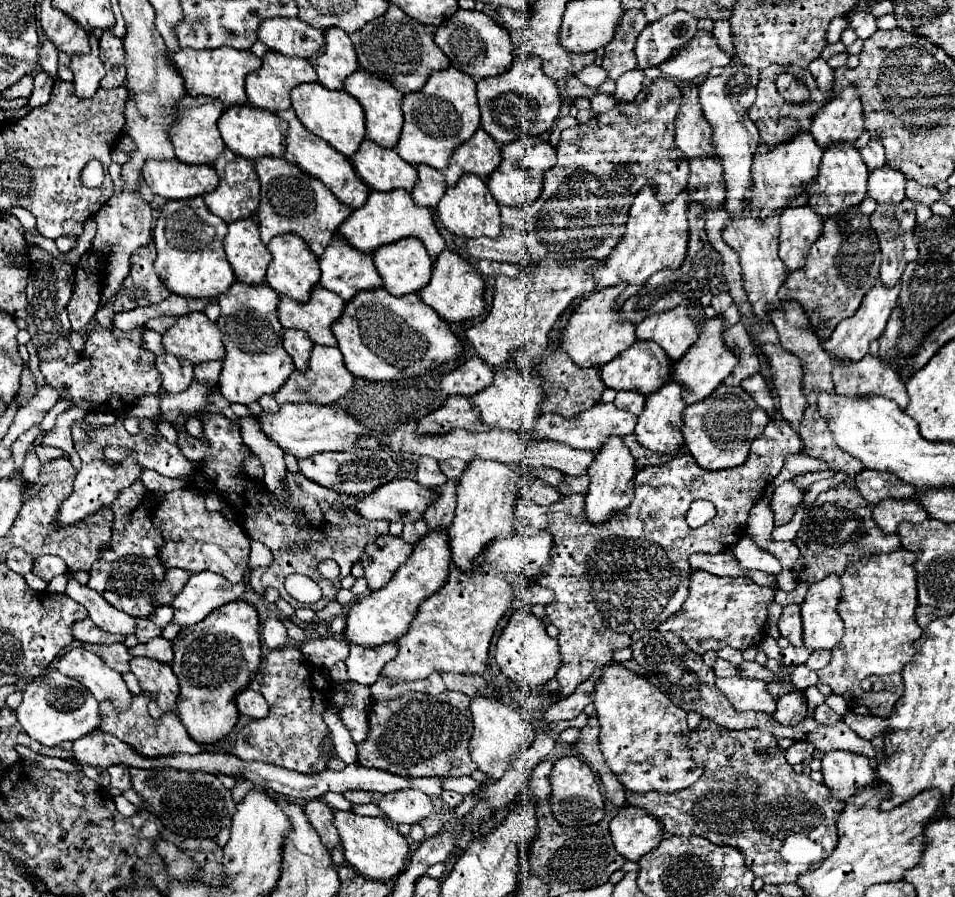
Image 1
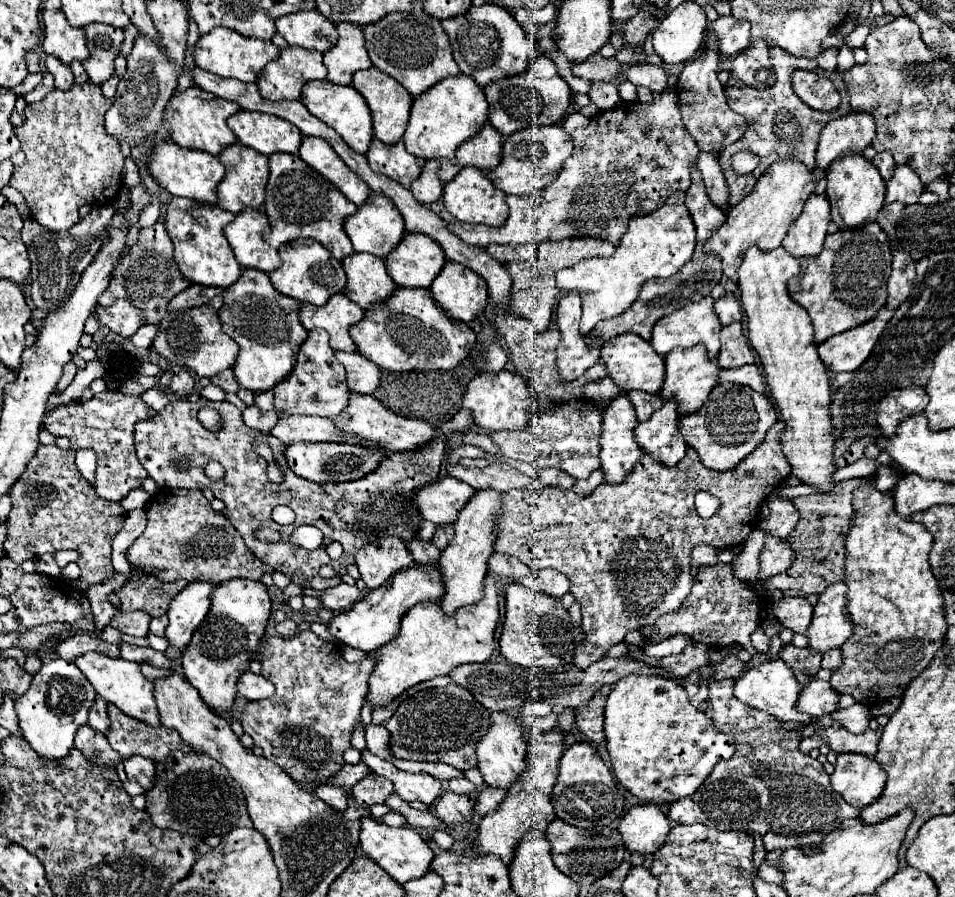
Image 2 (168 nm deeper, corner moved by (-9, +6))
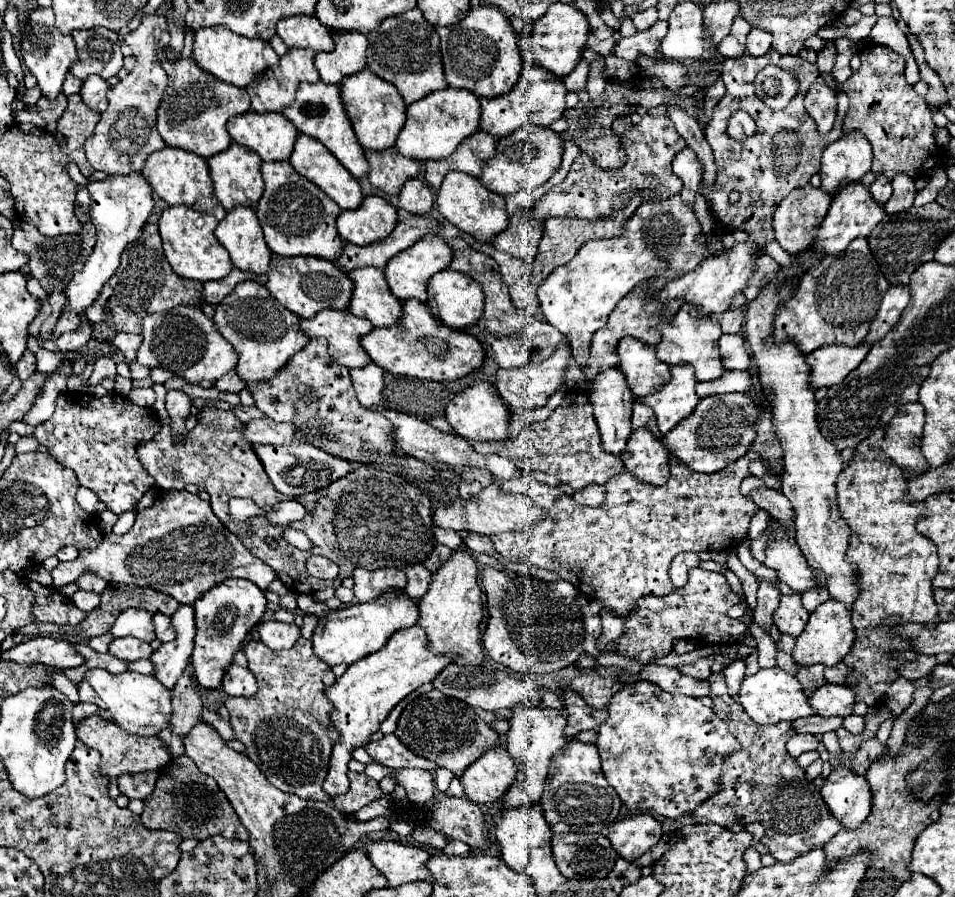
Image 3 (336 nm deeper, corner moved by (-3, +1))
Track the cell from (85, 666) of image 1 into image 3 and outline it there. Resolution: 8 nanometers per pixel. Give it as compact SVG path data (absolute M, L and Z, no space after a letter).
M90 669L84 673L84 681L92 685L92 689L98 693L98 697L106 703L110 717L130 735L150 737L158 735L162 729L170 725L170 691L152 675L140 675L140 673L122 673L112 675L106 669Z

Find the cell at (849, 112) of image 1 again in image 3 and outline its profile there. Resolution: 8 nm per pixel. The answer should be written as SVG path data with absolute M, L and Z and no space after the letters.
M850 131L824 149L820 179L822 189L830 195L838 193L848 183L860 181L870 171L872 147L860 131Z

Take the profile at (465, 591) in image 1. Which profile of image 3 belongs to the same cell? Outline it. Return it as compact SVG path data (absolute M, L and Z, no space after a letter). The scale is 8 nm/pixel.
M412 625L408 629L398 629L388 643L368 657L352 663L338 681L326 689L328 699L334 703L332 719L334 727L342 733L342 741L334 745L328 777L324 781L324 793L332 799L338 797L338 793L346 793L350 787L348 783L348 761L352 759L354 747L364 747L370 741L370 735L378 731L380 721L388 717L388 713L412 691L416 691L420 685L430 683L438 677L438 673L454 663L454 657L450 655L436 655L428 649L428 637L426 631L420 625Z

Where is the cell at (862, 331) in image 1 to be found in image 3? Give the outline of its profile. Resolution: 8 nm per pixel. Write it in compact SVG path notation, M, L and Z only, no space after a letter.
M826 345L806 355L806 363L812 369L812 387L832 387L840 383L868 353L868 345Z

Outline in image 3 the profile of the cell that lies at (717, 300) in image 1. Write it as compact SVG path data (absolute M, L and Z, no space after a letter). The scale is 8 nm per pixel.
M728 309L726 313L716 315L716 319L722 325L722 333L738 333L742 329L744 313L742 309Z

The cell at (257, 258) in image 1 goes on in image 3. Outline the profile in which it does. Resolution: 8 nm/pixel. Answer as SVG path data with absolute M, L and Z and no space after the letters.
M236 205L216 227L216 239L228 249L236 269L264 275L270 269L272 251L268 249L254 209Z

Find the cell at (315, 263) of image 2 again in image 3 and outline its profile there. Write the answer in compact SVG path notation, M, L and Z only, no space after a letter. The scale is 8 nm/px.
M272 255L272 271L266 273L266 289L292 313L302 319L314 317L322 309L346 309L352 295L352 281L330 261L318 257Z

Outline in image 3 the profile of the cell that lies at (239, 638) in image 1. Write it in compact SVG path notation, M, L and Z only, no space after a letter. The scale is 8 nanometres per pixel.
M226 579L218 587L198 597L198 601L194 601L196 637L190 661L194 665L194 679L202 689L216 689L222 685L222 677L232 665L234 655L242 649L250 629L262 621L266 603L268 601L262 589L246 579Z

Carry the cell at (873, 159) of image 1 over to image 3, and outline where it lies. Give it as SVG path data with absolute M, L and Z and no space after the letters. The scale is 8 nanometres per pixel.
M878 175L876 177L876 181L870 185L870 193L872 193L872 197L878 201L878 203L886 203L888 199L890 199L890 195L892 195L892 185L890 185L890 181L886 179L886 175Z

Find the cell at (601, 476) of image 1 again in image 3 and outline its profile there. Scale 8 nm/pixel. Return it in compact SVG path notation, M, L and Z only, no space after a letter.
M618 367L606 369L604 373L596 375L592 379L592 393L590 393L590 403L594 407L594 417L600 429L600 439L602 439L602 447L606 449L606 453L614 453L614 455L622 455L622 451L626 449L626 441L632 433L632 425L630 425L630 413L632 413L632 403L634 403L634 395L628 389L628 383L622 375L622 371Z

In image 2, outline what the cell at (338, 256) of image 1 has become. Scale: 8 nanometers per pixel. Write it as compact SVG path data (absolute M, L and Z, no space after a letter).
M352 254L348 260L342 260L342 266L348 276L344 294L360 304L360 308L370 310L372 304L382 304L396 290L394 280L388 276L384 260L372 254Z

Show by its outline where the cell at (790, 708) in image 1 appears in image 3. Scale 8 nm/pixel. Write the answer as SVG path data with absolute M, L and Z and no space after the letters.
M824 683L818 687L810 697L810 707L816 709L814 713L820 717L848 717L852 715L852 705L854 705L854 693L846 685L834 685L834 683Z

